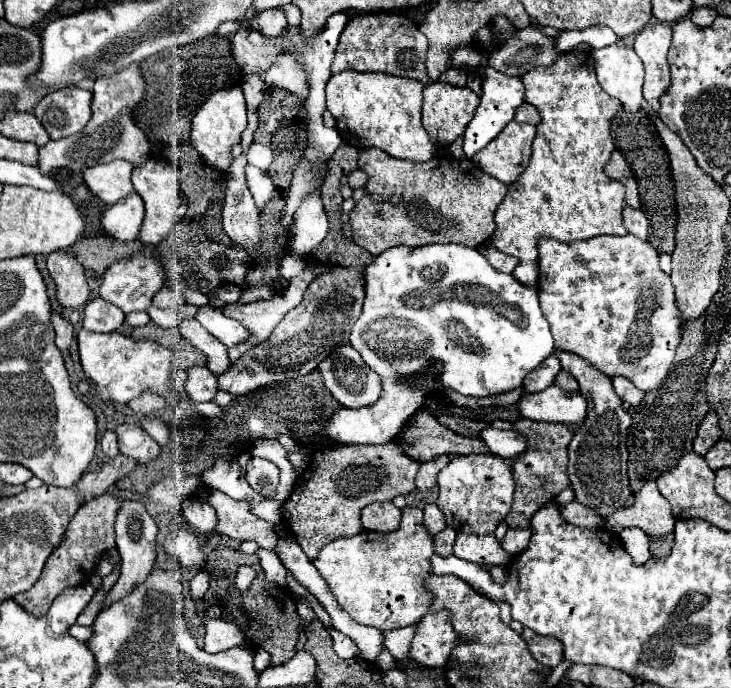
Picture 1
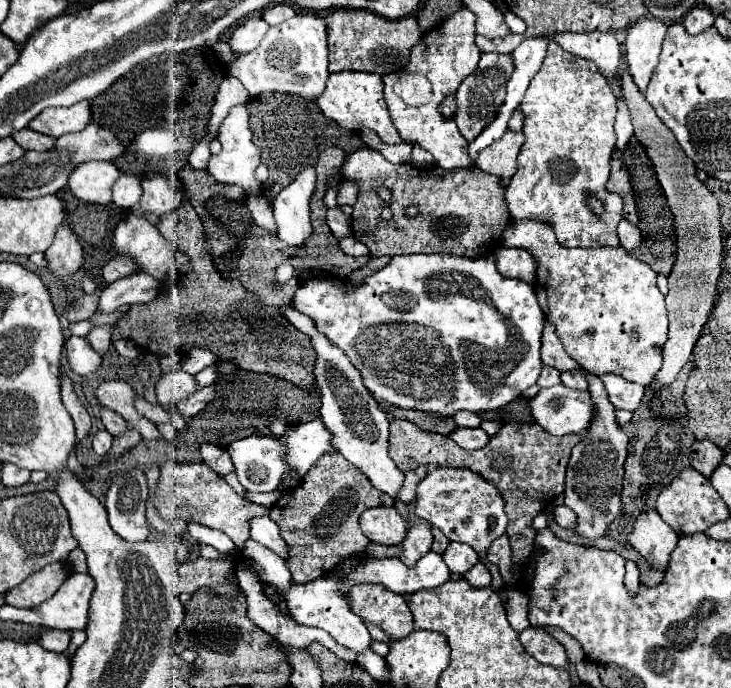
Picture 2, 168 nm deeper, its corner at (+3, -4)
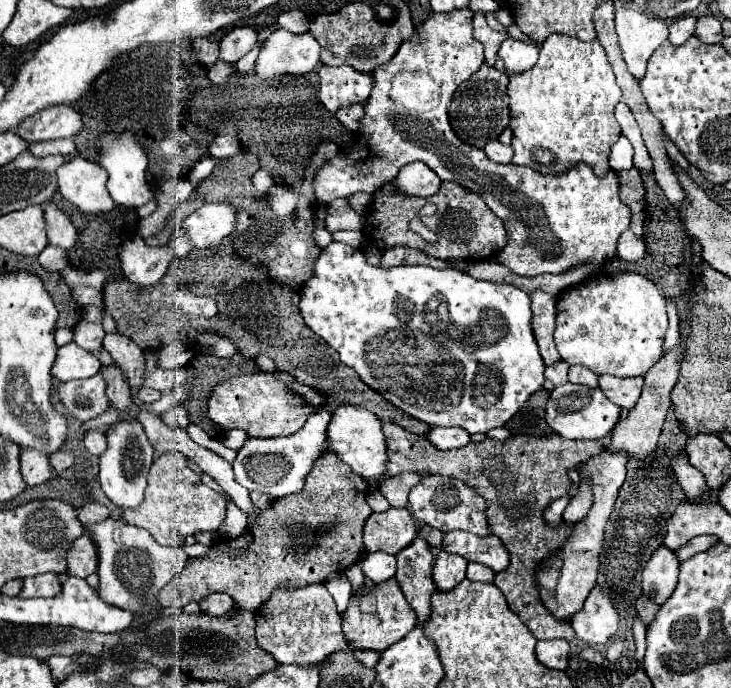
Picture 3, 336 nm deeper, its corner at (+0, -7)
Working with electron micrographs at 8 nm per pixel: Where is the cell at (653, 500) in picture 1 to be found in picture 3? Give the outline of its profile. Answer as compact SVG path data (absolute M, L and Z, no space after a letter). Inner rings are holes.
M665 544L659 546L659 550L655 550L651 560L643 568L643 592L661 606L675 590L677 574L679 560L675 552Z

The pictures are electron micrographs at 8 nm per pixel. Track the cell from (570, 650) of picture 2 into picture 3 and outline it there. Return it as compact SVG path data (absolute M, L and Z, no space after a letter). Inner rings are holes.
M383 424L383 432L387 436L389 446L389 464L387 474L395 476L399 472L423 472L441 474L449 478L457 478L467 482L479 494L483 494L487 502L487 520L495 536L503 538L511 554L511 564L503 572L495 574L493 584L505 594L509 608L521 618L521 622L533 632L537 640L553 640L563 638L567 642L577 640L575 630L569 622L559 622L539 600L539 592L535 586L535 570L537 564L551 554L565 538L569 536L569 526L565 524L559 530L551 530L543 522L543 510L549 502L567 494L571 480L569 470L575 464L585 462L587 458L599 454L605 446L599 440L565 440L557 434L535 438L535 436L511 436L507 442L497 442L485 438L475 444L469 442L457 450L439 450L425 436L407 432L395 424ZM511 446L507 454L503 448Z

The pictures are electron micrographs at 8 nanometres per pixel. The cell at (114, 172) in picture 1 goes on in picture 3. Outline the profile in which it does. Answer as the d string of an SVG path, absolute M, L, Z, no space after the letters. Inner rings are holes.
M75 156L57 170L59 192L85 214L105 214L115 208L107 192L107 170L95 162Z

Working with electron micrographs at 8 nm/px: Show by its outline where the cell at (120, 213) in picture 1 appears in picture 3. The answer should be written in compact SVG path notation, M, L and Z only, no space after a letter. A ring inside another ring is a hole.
M125 132L121 136L117 134L107 134L101 138L101 156L99 156L99 164L109 172L109 182L107 182L107 190L111 194L111 198L115 200L115 204L125 206L125 208L137 208L147 204L149 200L153 200L153 192L145 180L145 168L147 168L147 154L141 148L141 144L137 142L137 138L131 132Z

